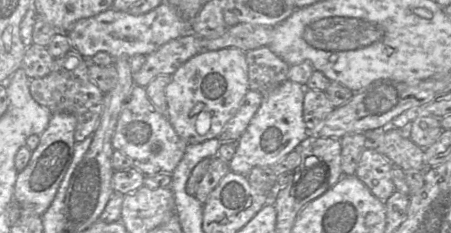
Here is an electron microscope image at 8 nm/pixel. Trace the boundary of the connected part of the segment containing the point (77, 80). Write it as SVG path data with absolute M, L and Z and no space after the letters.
M74 49L54 60L52 70L44 77L30 79L30 93L33 99L52 113L66 112L77 119L74 132L76 142L93 135L103 107L104 93L91 81L88 74L88 60Z

